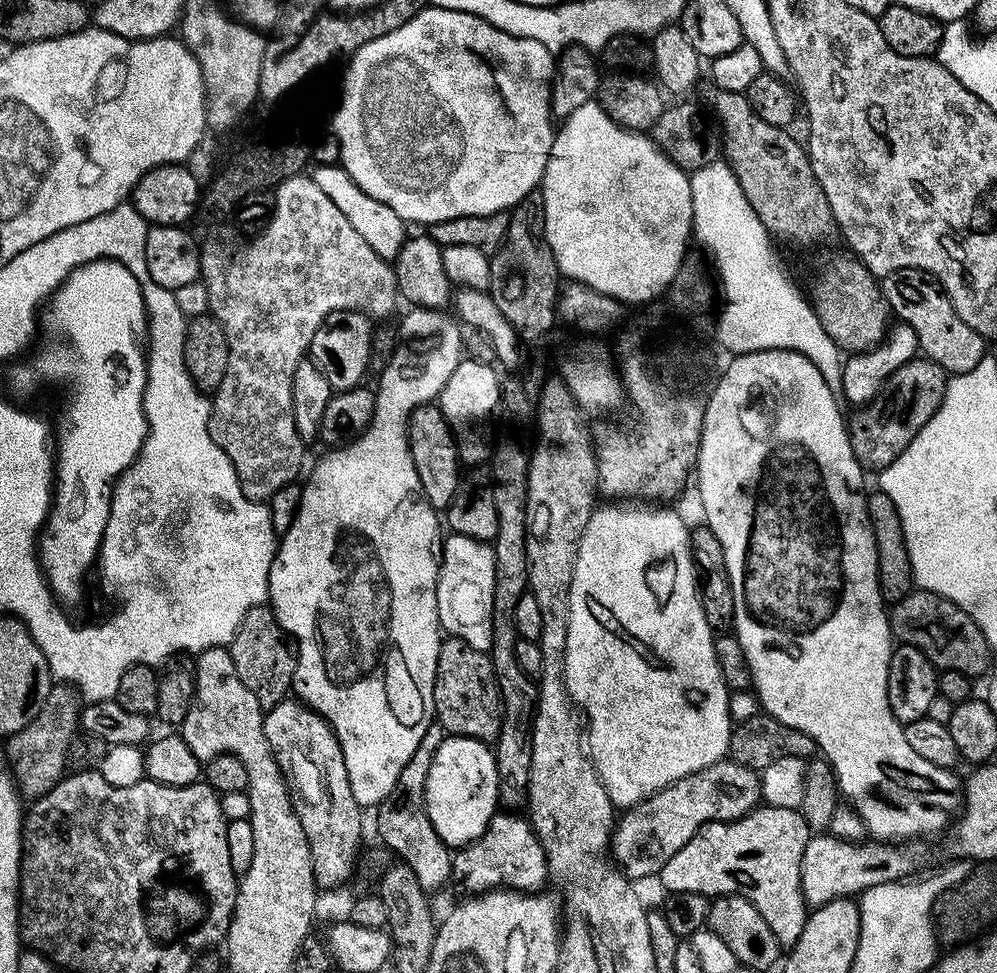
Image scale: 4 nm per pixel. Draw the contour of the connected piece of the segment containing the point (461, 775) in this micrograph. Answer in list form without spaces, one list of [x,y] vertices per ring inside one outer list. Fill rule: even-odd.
[[[445,735],[442,746],[438,746],[438,754],[434,754],[434,762],[430,762],[430,774],[426,778],[426,810],[434,830],[438,830],[438,838],[452,850],[476,840],[487,830],[490,818],[496,815],[498,798],[498,770],[493,749],[483,740]]]

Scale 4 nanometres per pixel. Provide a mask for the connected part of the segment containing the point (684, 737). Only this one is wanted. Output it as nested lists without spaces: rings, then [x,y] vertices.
[[[608,502],[605,508],[597,507],[582,534],[570,582],[570,626],[566,634],[564,677],[568,692],[572,695],[573,705],[579,709],[586,721],[586,751],[596,768],[596,773],[600,775],[606,794],[620,810],[633,808],[635,804],[649,800],[655,792],[669,788],[674,782],[725,759],[728,756],[728,743],[734,727],[728,705],[730,690],[722,678],[722,670],[714,654],[714,633],[706,622],[706,614],[702,614],[698,573],[695,564],[692,563],[689,525],[684,525],[684,520],[678,513],[663,512],[660,508],[663,507],[649,506],[644,502]]]

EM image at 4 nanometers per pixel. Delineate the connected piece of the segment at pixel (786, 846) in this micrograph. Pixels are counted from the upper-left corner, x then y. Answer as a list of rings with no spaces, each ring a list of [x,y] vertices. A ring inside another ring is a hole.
[[[757,806],[737,820],[715,820],[703,824],[690,842],[674,854],[662,865],[658,873],[658,881],[665,893],[693,892],[709,898],[717,896],[741,896],[750,901],[754,910],[766,918],[766,926],[774,930],[774,938],[778,938],[781,949],[787,950],[802,938],[802,926],[806,926],[809,905],[804,903],[802,894],[802,854],[808,845],[810,829],[804,816],[794,808],[769,808]]]

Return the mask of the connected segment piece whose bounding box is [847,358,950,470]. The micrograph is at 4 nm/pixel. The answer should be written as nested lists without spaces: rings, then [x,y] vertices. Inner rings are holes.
[[[917,358],[898,366],[898,370],[894,370],[894,374],[890,374],[890,378],[884,383],[880,395],[871,404],[857,407],[853,411],[856,413],[847,421],[848,441],[860,467],[865,470],[879,470],[890,466],[890,462],[894,462],[894,458],[898,458],[898,454],[902,454],[902,450],[910,446],[910,442],[919,434],[922,426],[926,426],[926,422],[934,418],[934,414],[942,406],[949,379],[949,373],[945,372],[942,366],[927,358]]]

